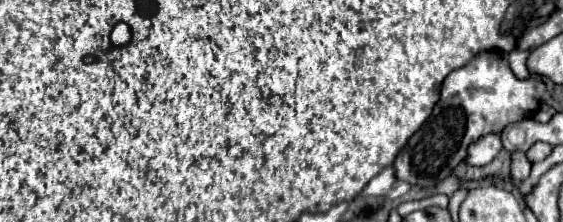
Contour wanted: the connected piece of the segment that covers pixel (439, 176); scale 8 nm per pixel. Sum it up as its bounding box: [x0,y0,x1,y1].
[394,53,546,189]

